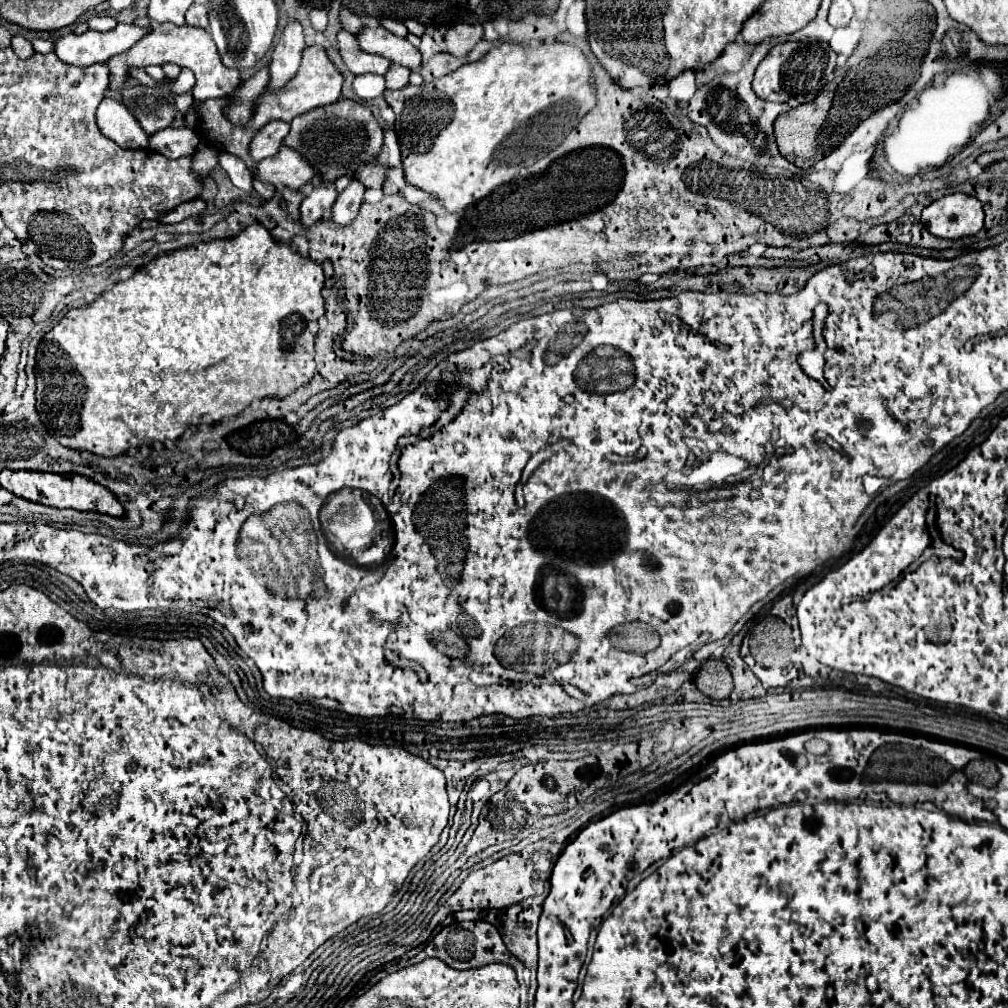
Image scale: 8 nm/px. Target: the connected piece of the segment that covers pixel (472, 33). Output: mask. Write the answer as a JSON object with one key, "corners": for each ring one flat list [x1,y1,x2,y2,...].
{"corners":[[456,23,452,25,446,33,444,33,444,45,446,45,446,53,450,53,452,57,466,57,472,47,482,39,484,31,482,25,466,25,466,23]]}

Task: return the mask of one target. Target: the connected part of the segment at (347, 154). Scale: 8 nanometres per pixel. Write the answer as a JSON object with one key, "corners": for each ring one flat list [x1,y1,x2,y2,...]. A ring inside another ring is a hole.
{"corners":[[338,99,332,105,316,107,310,113,298,115,290,123,288,139,284,139,284,145,300,151,324,175,324,181,334,181,342,175,358,173,366,161,380,153,382,143,382,129,370,109,352,99]]}

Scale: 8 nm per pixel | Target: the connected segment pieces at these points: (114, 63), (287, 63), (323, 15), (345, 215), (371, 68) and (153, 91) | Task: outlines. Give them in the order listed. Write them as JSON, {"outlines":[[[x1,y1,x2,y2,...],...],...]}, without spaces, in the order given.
{"outlines":[[[162,23,162,25,154,25,154,31,150,35,146,35,146,39,140,39,134,47,130,47,126,53,108,59,108,67,110,67,110,89,118,89,126,79,128,79,128,67,146,67,146,65,162,65,162,63,174,63,178,67,188,67,194,77,196,77,196,85,194,85,194,103,190,107,190,111,186,113,186,125,188,127,196,127,196,115,194,115,194,107,206,99,218,99,218,97,226,97,234,93,234,87,240,81,240,71,238,69,230,69,222,63,218,49,214,47,212,35,202,29,202,27,192,27,192,25,182,25,176,27,172,23]],[[290,19,282,29,282,35,272,51,270,61,270,83,268,87,278,89,288,83,300,67,300,53,306,47,302,25,298,19]],[[312,9,310,11,310,21,312,21,312,27,318,29,318,31,324,31,326,29,326,23,328,23,328,13,326,9]],[[352,179,350,185,338,195,334,203,332,221,338,225,348,225,358,215,358,209,364,199,364,191,366,191,364,183,360,183,358,179]],[[338,31,336,33,336,43,338,43,340,57,346,63,346,67,348,67,350,73,354,73,354,75,360,75,360,73,378,73,378,75,384,75,386,73,386,67,390,65,390,61,384,59,384,57,360,51,358,45,354,43,352,33]],[[126,83,120,89,120,101,138,119,140,127,148,135,166,129,174,119,174,101,168,89,162,91,160,87]]]}

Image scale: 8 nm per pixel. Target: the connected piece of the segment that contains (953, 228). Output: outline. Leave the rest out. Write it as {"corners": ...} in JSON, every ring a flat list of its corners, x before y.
{"corners":[[950,193,924,207,922,223,938,237,958,239,974,235,984,225,982,203,966,193]]}

